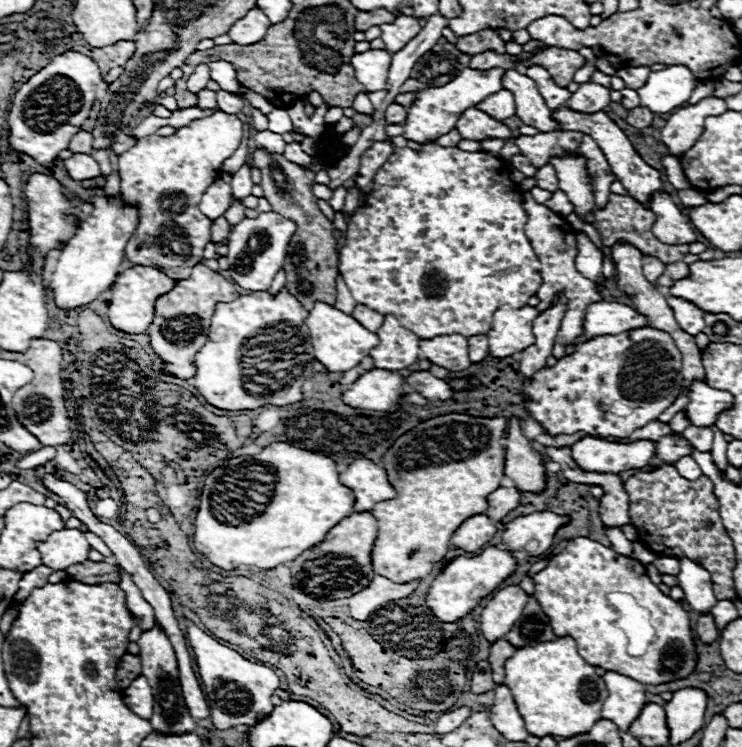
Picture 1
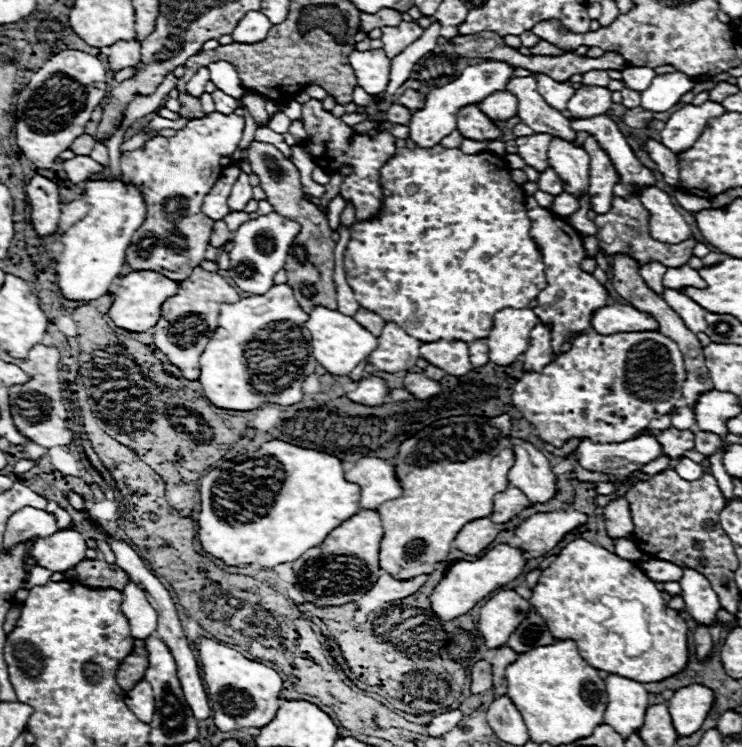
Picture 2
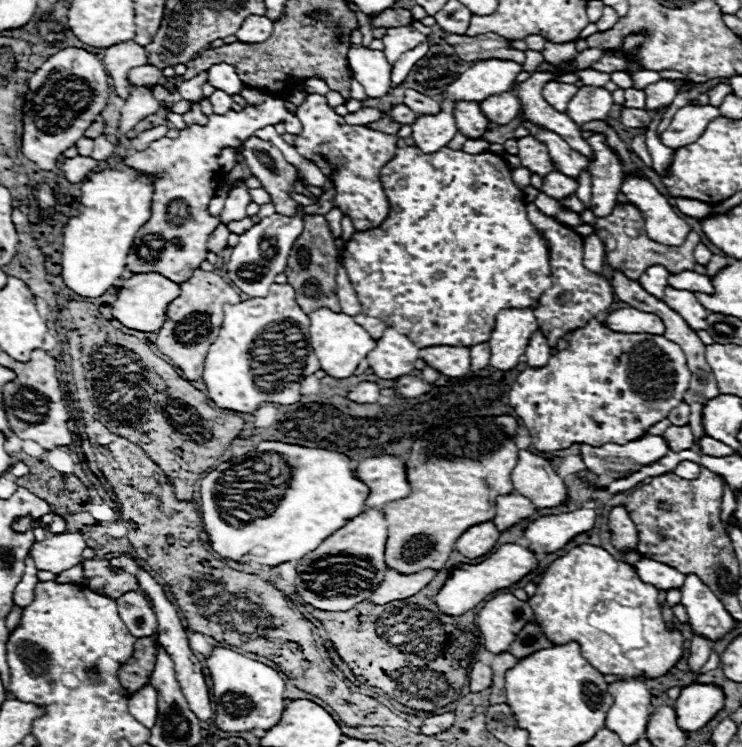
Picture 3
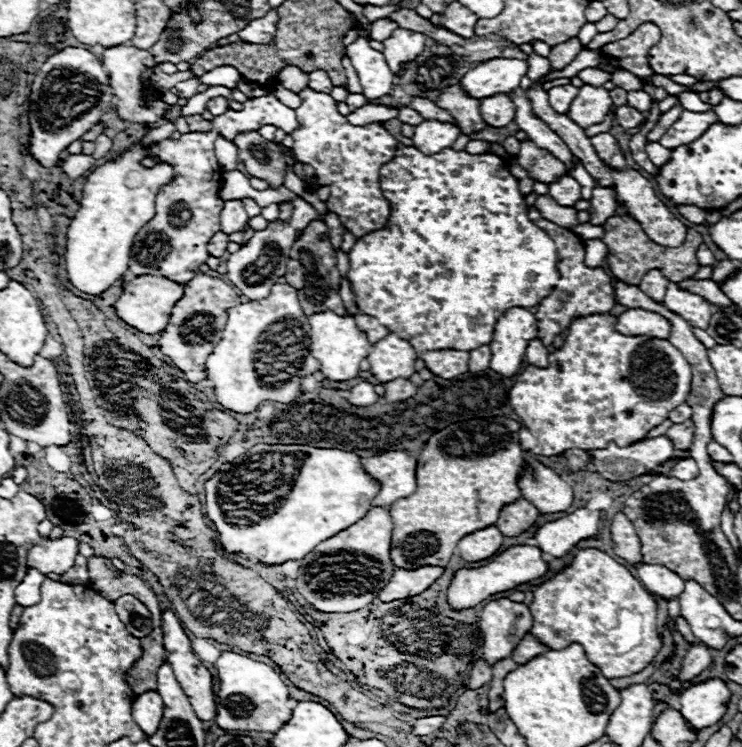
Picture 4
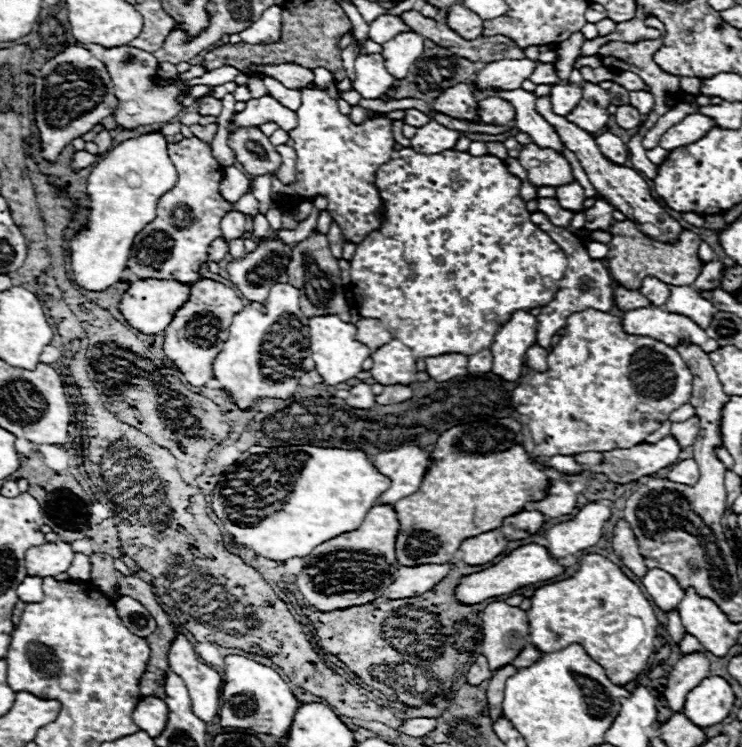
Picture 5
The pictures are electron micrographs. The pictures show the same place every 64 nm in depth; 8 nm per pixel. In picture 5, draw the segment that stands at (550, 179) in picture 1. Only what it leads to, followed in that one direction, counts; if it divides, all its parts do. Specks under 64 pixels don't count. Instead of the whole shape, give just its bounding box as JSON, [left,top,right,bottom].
[556,182,586,212]

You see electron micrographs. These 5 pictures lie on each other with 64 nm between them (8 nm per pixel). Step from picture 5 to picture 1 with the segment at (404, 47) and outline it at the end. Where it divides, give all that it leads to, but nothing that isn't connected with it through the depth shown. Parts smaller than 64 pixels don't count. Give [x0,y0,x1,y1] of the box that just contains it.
[380,14,422,54]

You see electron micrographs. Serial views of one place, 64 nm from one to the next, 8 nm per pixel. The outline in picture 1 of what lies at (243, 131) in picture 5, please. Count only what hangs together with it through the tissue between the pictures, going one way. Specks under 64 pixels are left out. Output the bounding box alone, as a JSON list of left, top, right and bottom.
[254,150,338,310]

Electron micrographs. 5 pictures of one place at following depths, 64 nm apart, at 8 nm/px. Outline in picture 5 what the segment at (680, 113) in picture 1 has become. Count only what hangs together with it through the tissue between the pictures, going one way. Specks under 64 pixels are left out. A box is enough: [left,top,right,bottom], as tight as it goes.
[660,114,714,150]

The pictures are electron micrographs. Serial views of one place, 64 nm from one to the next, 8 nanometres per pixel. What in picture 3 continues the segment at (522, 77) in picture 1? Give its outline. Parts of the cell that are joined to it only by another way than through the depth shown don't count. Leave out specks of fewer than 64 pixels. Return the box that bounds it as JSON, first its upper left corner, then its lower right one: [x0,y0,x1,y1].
[512,72,592,160]

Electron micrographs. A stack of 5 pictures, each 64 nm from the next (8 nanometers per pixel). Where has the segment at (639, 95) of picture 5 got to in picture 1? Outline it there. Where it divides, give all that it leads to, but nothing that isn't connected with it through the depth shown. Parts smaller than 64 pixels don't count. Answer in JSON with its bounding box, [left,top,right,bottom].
[620,88,640,110]

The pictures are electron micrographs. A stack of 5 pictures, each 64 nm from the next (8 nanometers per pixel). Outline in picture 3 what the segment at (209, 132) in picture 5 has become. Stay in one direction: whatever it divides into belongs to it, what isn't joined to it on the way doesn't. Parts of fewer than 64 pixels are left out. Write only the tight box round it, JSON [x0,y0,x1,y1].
[182,104,208,124]

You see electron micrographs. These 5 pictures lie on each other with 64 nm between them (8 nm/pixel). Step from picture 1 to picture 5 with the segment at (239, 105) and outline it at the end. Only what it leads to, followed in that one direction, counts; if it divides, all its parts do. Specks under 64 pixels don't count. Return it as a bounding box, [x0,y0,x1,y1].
[200,96,222,116]

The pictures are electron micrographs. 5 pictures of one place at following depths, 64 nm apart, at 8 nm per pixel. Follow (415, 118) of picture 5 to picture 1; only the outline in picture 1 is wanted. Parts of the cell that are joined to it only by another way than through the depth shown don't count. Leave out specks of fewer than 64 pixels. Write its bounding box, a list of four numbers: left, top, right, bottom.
[384,104,406,124]

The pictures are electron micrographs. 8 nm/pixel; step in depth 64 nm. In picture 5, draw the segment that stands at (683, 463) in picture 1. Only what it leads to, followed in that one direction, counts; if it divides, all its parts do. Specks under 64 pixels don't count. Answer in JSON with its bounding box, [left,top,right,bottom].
[666,458,698,484]

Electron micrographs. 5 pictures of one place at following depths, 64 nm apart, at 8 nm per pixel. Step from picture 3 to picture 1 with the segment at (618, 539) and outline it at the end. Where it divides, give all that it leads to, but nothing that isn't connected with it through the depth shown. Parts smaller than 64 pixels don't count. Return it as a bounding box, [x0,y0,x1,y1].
[544,446,630,526]

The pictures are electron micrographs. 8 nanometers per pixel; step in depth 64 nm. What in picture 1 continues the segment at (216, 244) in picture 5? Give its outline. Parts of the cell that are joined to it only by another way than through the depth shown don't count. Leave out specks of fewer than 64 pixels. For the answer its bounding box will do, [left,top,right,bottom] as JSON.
[212,216,232,244]

